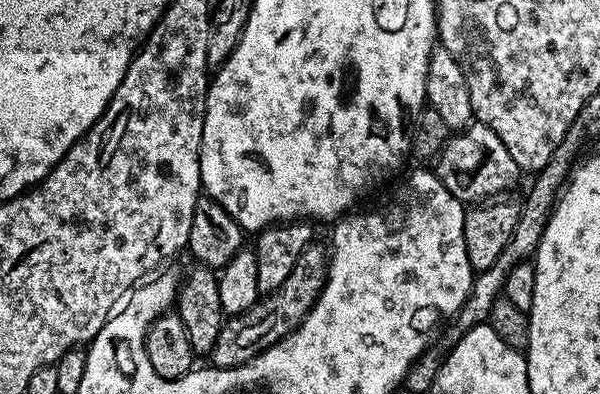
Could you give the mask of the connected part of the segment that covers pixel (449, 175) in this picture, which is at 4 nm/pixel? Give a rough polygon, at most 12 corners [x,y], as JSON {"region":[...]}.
{"region":[[470,123],[435,158],[462,203],[500,198],[515,159],[491,127]]}

